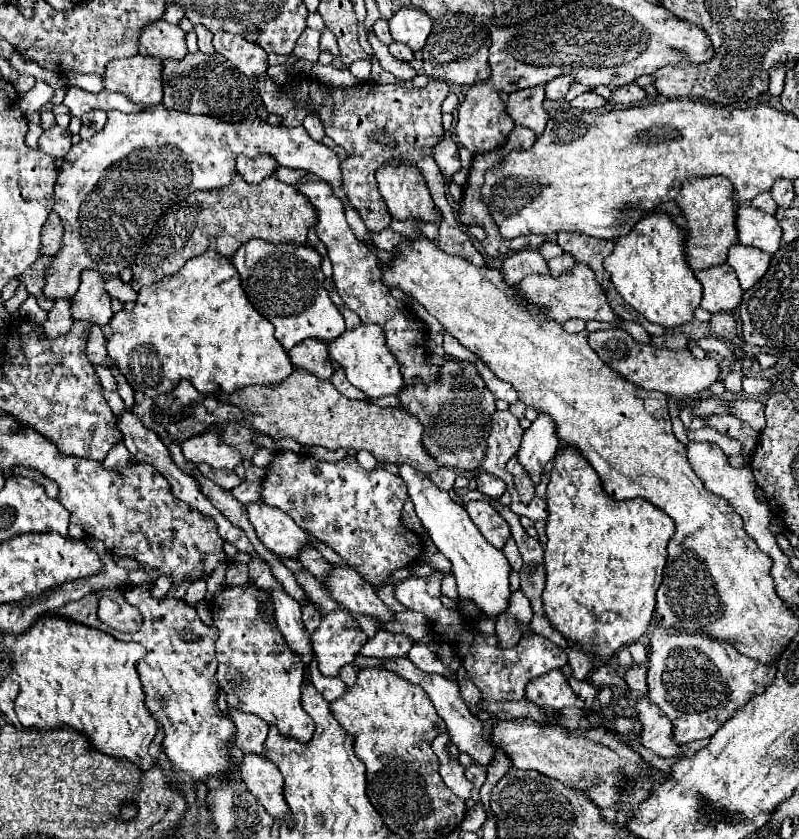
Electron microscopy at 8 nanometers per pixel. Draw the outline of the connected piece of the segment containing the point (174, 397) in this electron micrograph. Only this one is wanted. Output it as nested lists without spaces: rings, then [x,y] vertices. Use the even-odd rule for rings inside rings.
[[[180,381],[180,385],[166,393],[166,395],[158,395],[158,397],[146,397],[144,393],[136,391],[136,403],[132,407],[132,413],[138,415],[138,419],[152,429],[154,433],[158,433],[158,437],[170,445],[172,441],[186,441],[194,435],[204,433],[210,425],[224,425],[230,421],[242,421],[244,419],[244,411],[240,407],[222,403],[216,395],[202,395],[198,393],[190,381]]]

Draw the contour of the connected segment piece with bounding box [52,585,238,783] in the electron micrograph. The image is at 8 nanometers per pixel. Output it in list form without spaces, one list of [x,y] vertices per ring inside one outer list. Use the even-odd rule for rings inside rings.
[[[148,585],[128,587],[124,591],[130,605],[142,613],[142,627],[136,633],[120,633],[106,627],[98,617],[98,595],[88,593],[80,601],[70,601],[64,607],[52,611],[58,617],[76,621],[86,627],[106,631],[122,641],[136,641],[146,649],[144,659],[138,661],[138,675],[142,681],[142,691],[146,695],[144,703],[150,715],[162,725],[164,741],[162,749],[176,773],[186,773],[194,783],[206,783],[212,777],[230,777],[238,767],[236,759],[228,753],[234,739],[234,723],[222,715],[218,707],[218,683],[216,683],[216,653],[214,643],[218,639],[216,627],[206,627],[196,609],[180,599],[154,599],[150,597]],[[182,631],[196,635],[194,641],[186,643],[180,639]]]

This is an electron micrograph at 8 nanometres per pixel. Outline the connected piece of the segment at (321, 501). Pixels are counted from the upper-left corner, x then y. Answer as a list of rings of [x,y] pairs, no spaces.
[[[276,451],[264,475],[266,477],[260,485],[260,501],[288,513],[302,529],[310,531],[318,541],[326,543],[336,553],[340,553],[374,587],[382,587],[392,571],[414,565],[416,559],[422,555],[420,537],[414,531],[406,529],[400,521],[402,505],[408,497],[406,483],[400,475],[392,475],[390,471],[380,467],[366,471],[352,457],[344,457],[336,463],[326,463],[294,451]]]

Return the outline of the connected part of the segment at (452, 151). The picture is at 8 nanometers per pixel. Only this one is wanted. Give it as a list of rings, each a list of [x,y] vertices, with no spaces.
[[[444,137],[432,151],[434,161],[438,163],[438,169],[444,177],[444,181],[452,181],[452,175],[460,171],[460,159],[458,159],[458,145],[450,139]]]

